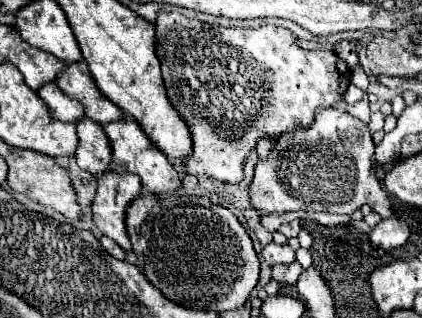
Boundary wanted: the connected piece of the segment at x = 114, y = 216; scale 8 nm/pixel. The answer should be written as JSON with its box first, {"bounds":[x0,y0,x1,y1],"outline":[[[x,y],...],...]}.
{"bounds":[92,170,142,252],"outline":[[[110,170],[96,176],[96,198],[92,202],[94,224],[126,252],[132,248],[124,224],[126,208],[140,194],[140,190],[142,186],[138,176],[130,172],[116,174]]]}

